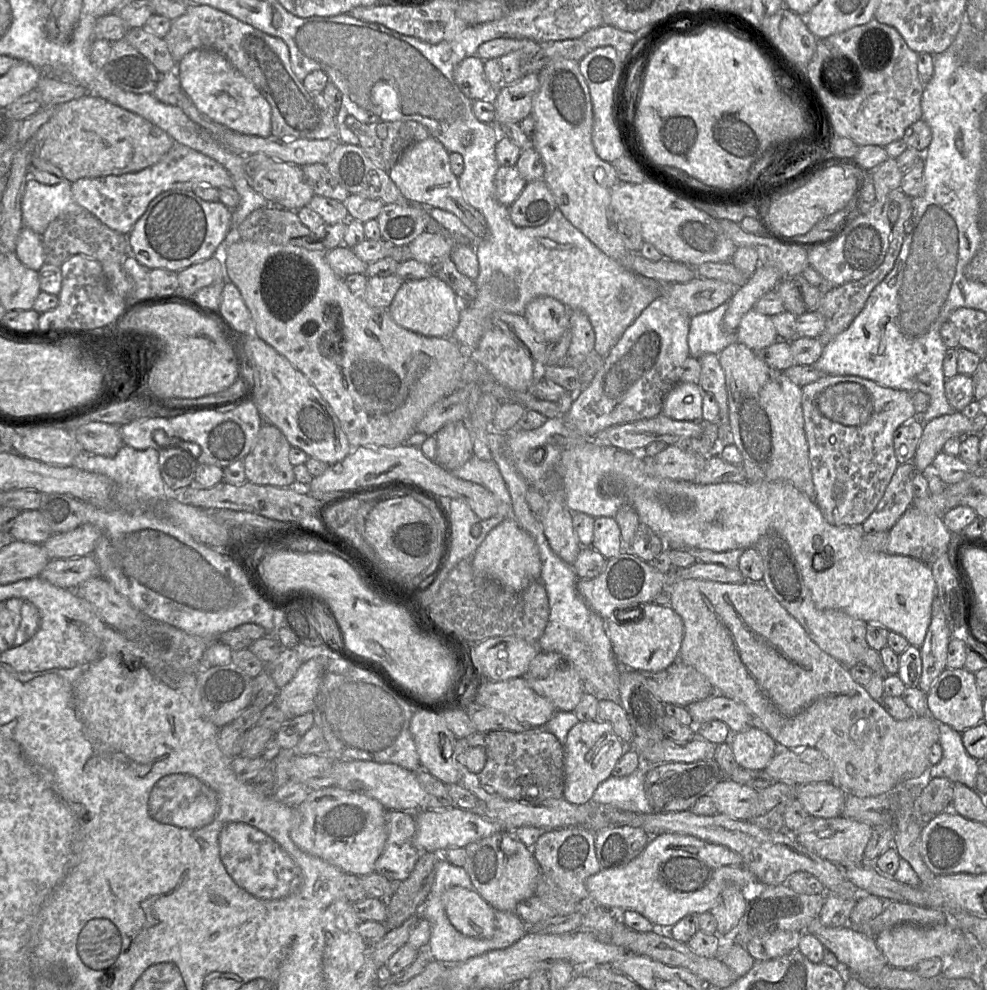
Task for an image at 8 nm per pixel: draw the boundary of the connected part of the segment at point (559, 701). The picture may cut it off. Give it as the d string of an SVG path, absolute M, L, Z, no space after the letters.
M539 652L522 676L540 696L552 703L556 711L574 712L585 692L582 680L571 660L557 652Z

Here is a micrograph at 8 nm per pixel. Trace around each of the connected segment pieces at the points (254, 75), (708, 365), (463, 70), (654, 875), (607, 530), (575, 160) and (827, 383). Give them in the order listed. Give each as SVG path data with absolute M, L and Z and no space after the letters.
M190 4L183 15L171 21L164 39L174 61L178 64L187 53L199 48L213 49L224 55L268 101L272 135L283 139L321 140L338 137L335 118L318 107L298 79L291 67L289 48L282 39L208 5Z
M704 354L697 358L701 365L699 387L714 396L719 406L719 422L727 421L728 396L724 371L717 354Z
M477 54L456 66L454 79L461 92L471 100L491 98L496 91L485 75L484 60Z
M670 833L651 837L643 852L628 864L602 868L585 881L589 902L614 913L633 910L666 934L685 916L709 912L729 884L743 889L747 902L762 886L734 851L694 836Z
M614 517L595 518L591 547L607 560L618 556L624 550L621 530Z
M566 58L552 59L539 72L539 88L533 99L531 115L536 126L530 138L545 166L544 180L556 202L556 207L574 227L610 258L623 264L629 251L617 228L617 214L611 206L611 192L618 182L614 164L602 160L592 143L593 108L588 85L581 74L579 61Z
M825 375L802 387L801 407L815 502L828 523L861 526L876 508L899 465L894 453L894 432L902 424L918 419L911 394L881 387L872 380L858 376Z

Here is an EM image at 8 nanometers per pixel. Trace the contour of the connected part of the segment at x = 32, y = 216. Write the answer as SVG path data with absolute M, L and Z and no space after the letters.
M33 178L26 181L21 200L22 224L39 235L42 235L47 226L62 214L78 214L86 210L78 205L72 197L71 183L63 180L55 185L45 185Z

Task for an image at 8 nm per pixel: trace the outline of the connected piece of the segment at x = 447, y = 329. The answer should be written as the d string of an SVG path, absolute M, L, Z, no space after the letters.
M436 274L420 280L406 280L397 291L388 312L401 327L429 337L450 337L460 319L462 302L453 289Z

